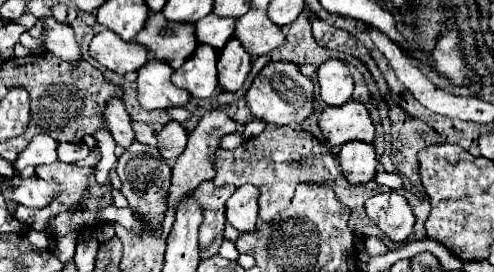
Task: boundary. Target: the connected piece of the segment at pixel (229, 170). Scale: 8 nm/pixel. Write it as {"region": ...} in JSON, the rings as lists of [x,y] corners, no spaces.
{"region":[[[266,125],[266,129],[258,135],[258,139],[248,139],[244,145],[232,151],[218,151],[216,153],[216,185],[244,185],[252,183],[260,189],[260,207],[262,207],[262,219],[272,221],[276,213],[282,213],[294,195],[294,189],[298,183],[316,183],[330,187],[338,201],[352,209],[350,215],[350,229],[358,237],[384,237],[384,233],[378,229],[378,225],[366,215],[364,201],[376,193],[386,191],[388,187],[378,185],[376,181],[364,183],[364,185],[350,185],[344,179],[344,173],[340,171],[338,157],[322,145],[316,137],[312,137],[306,131],[296,131],[292,127],[272,127]]]}

